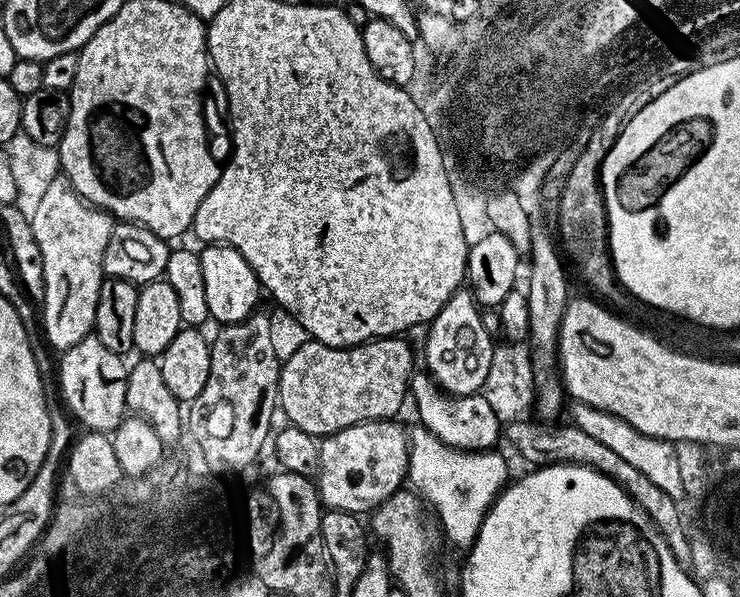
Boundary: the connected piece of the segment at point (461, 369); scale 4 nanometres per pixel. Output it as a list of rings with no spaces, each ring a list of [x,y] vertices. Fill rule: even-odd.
[[[471,289],[456,291],[436,319],[429,323],[424,348],[425,368],[444,392],[451,397],[470,396],[479,393],[491,369],[496,345],[493,333],[482,323],[481,309],[472,296]]]

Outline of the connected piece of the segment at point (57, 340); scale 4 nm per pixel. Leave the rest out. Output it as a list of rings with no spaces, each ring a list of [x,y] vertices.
[[[59,179],[50,180],[31,222],[44,263],[42,336],[53,349],[63,350],[82,342],[93,331],[100,288],[106,279],[104,251],[114,220],[101,208],[83,200],[67,179]]]

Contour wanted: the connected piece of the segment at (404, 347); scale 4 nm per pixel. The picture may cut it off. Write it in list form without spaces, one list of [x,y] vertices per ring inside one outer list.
[[[381,336],[379,340],[367,340],[365,344],[353,344],[351,348],[331,348],[309,339],[308,344],[296,348],[280,366],[280,398],[278,408],[288,415],[287,423],[306,434],[323,438],[333,436],[346,426],[354,426],[367,420],[391,420],[396,411],[410,396],[410,385],[414,375],[412,348],[407,339],[400,336]]]

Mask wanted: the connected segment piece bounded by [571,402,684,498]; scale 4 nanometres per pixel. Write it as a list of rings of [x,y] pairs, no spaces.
[[[576,402],[571,406],[573,407],[571,423],[575,428],[583,430],[585,434],[590,434],[590,438],[595,438],[597,442],[602,442],[607,448],[614,450],[614,454],[626,458],[626,462],[630,462],[630,466],[634,466],[634,470],[642,470],[642,474],[646,474],[646,478],[650,478],[650,482],[654,482],[654,486],[658,486],[658,490],[666,490],[666,494],[670,494],[673,498],[684,496],[682,472],[679,470],[678,454],[673,441],[659,440],[653,436],[642,434],[638,430],[634,430],[634,426],[630,426],[630,422],[609,412],[600,412],[589,404]]]

